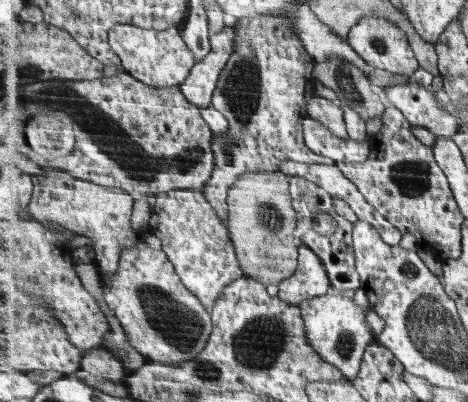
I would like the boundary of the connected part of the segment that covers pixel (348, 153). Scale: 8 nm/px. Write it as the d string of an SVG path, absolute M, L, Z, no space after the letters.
M305 117L304 138L306 145L317 155L324 155L333 161L353 161L363 163L369 159L371 147L367 139L356 141L354 139L337 137L320 121Z

